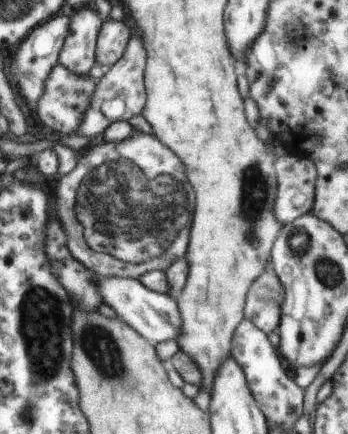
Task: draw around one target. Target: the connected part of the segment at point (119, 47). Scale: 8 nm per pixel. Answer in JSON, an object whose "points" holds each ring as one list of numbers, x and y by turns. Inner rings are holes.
{"points":[[108,19,100,32,99,48,96,49,97,65,107,69,116,64,126,52,126,43,130,37,128,27,116,19]]}

